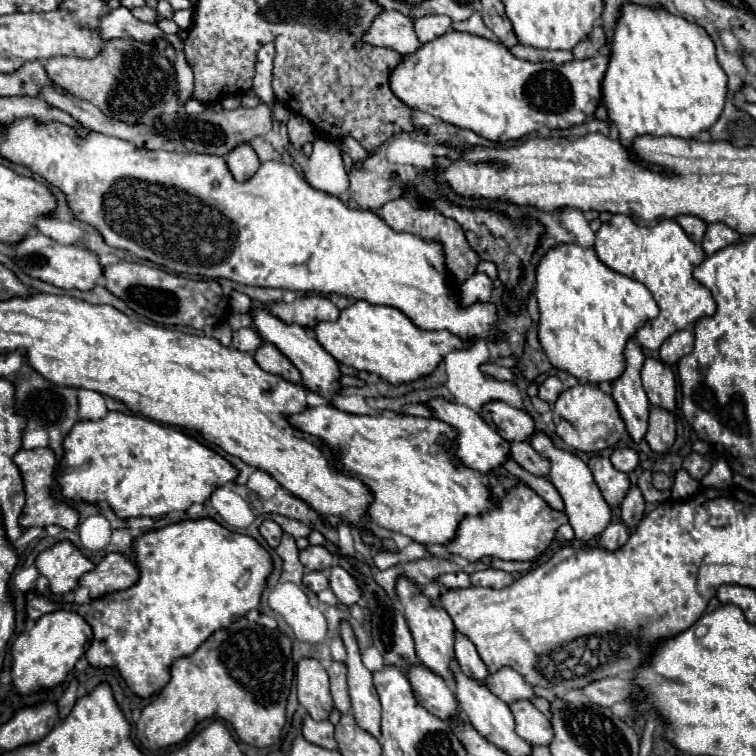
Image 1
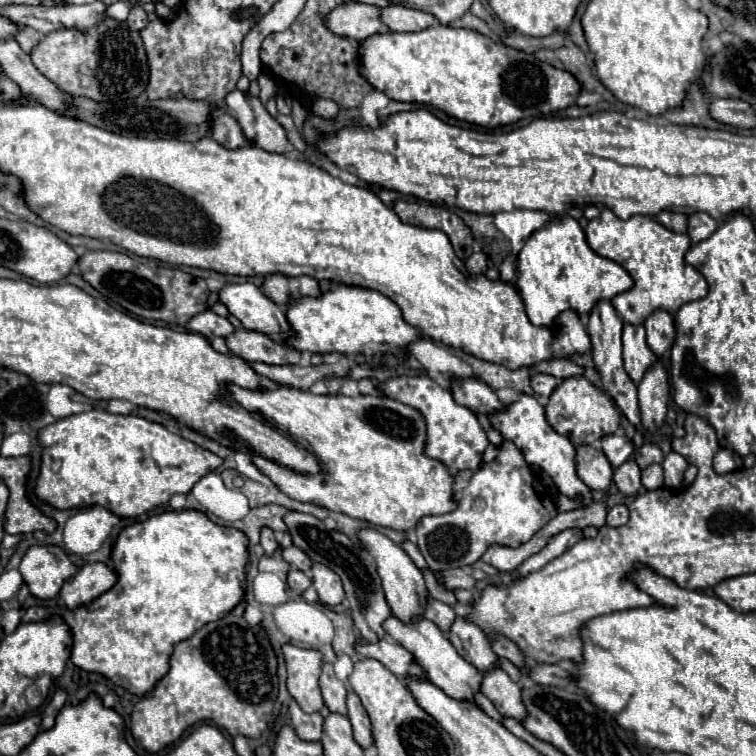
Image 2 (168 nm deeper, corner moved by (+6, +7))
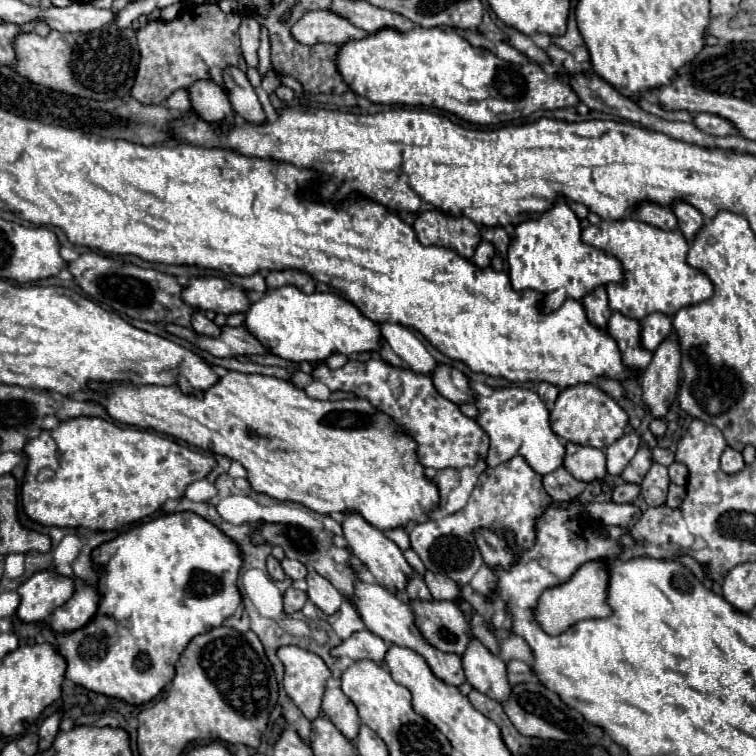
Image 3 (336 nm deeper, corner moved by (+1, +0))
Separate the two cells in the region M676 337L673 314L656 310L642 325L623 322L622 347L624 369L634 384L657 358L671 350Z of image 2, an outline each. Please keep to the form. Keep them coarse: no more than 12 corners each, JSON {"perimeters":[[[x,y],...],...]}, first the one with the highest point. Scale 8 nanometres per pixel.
{"perimeters":[[[656,310],[644,321],[648,348],[656,356],[671,350],[673,314]],[[623,322],[624,369],[638,384],[658,356],[644,325]]]}

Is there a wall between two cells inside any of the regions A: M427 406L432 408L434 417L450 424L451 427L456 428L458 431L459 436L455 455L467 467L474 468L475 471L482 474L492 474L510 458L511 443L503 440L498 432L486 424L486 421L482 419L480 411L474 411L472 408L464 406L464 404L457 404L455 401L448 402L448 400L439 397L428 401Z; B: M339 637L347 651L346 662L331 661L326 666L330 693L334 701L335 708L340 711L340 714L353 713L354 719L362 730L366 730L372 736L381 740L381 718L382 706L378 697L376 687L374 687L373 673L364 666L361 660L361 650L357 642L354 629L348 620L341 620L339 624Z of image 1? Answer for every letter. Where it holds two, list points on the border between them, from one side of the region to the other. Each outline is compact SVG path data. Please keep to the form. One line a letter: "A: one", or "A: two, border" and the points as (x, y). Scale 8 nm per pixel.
A: one
B: two, border (345, 663), (346, 685), (352, 711)

